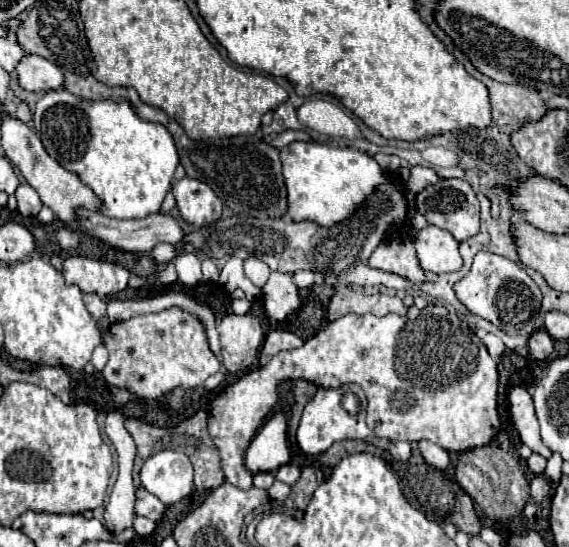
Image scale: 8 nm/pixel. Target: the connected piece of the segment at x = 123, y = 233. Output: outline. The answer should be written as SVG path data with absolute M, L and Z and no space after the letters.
M80 211L80 227L82 227L82 231L110 243L112 247L124 249L124 251L150 251L156 243L176 245L184 237L184 229L180 227L180 221L168 213L164 213L164 215L156 213L156 215L148 215L144 219L112 219L102 213Z

